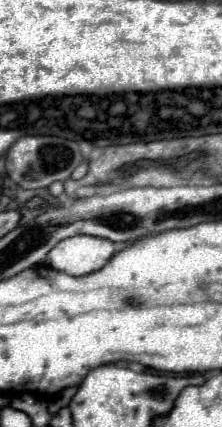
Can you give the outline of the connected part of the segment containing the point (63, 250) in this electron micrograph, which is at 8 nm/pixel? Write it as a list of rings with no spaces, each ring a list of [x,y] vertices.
[[[72,236],[50,250],[46,264],[72,276],[84,276],[100,270],[112,256],[114,244],[110,240],[96,236]]]

